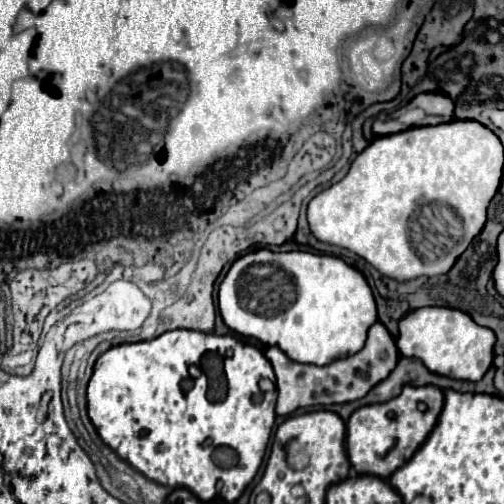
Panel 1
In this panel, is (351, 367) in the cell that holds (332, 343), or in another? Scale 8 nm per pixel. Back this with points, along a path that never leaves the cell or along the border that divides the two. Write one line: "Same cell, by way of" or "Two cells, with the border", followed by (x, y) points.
Two cells, with the border (278, 347), (293, 361), (318, 366), (328, 365), (335, 361), (335, 359), (347, 358), (361, 351), (365, 346), (369, 329), (378, 320)

